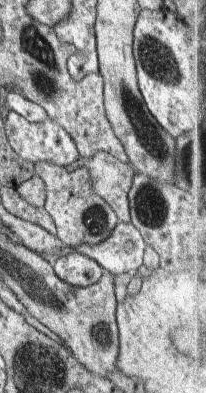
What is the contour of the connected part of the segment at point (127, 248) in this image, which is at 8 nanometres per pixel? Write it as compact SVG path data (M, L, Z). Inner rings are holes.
M119 221L111 235L98 244L83 244L74 248L63 246L52 254L43 254L53 264L60 257L79 252L96 261L111 275L134 274L143 266L143 251L146 243L140 231L131 223Z

